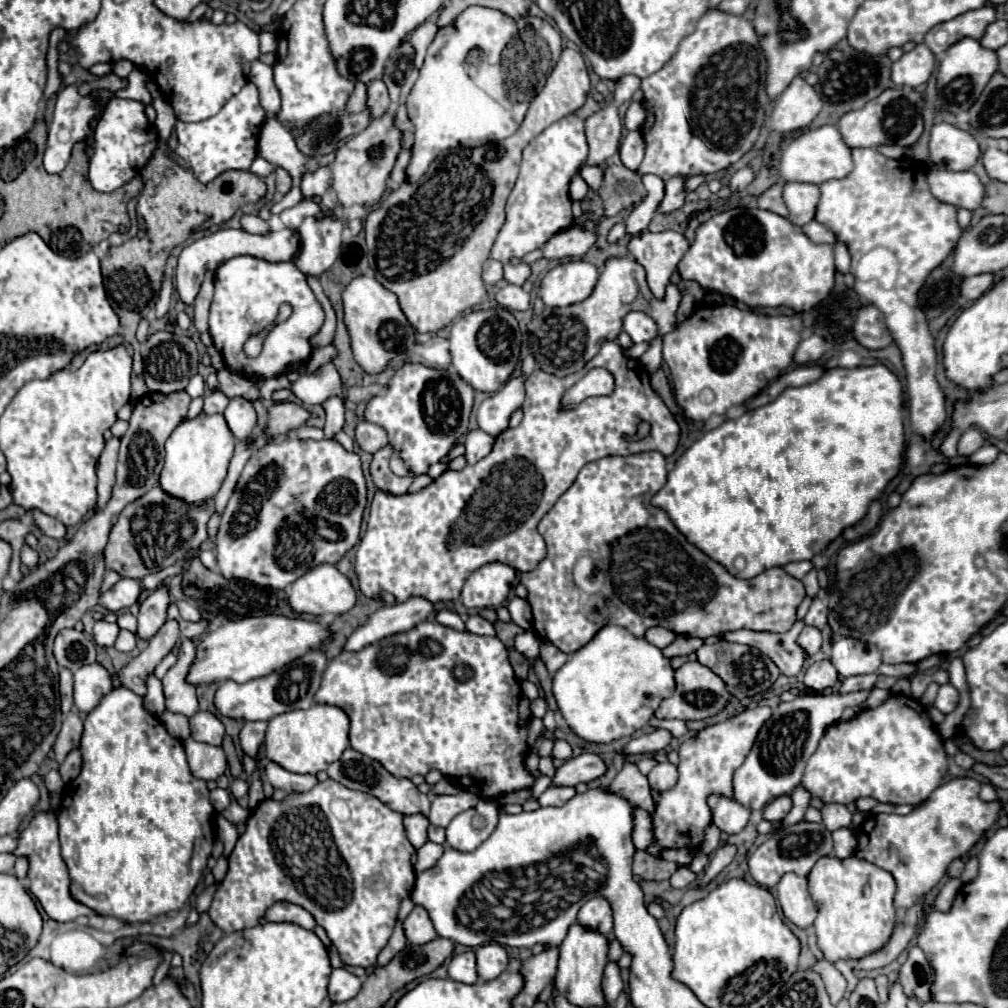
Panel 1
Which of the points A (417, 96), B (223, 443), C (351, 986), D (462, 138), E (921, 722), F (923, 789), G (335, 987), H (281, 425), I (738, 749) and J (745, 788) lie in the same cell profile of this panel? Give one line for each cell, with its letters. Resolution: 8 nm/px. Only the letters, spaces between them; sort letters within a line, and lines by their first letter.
A D
B
C G
E F
H
I
J

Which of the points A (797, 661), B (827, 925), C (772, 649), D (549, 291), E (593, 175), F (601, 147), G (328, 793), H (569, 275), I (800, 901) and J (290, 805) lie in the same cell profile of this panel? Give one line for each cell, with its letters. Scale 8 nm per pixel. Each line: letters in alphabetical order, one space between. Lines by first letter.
A C
B
D H
E
F
G J
I

